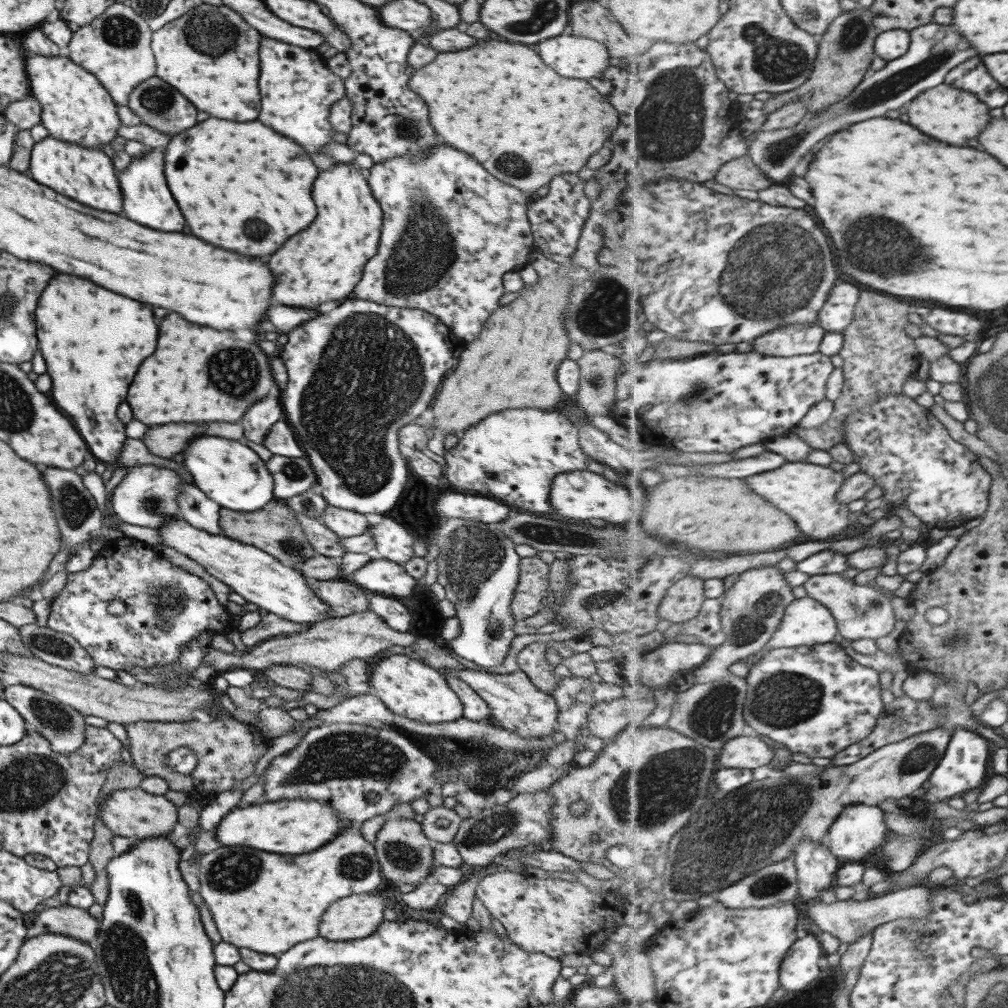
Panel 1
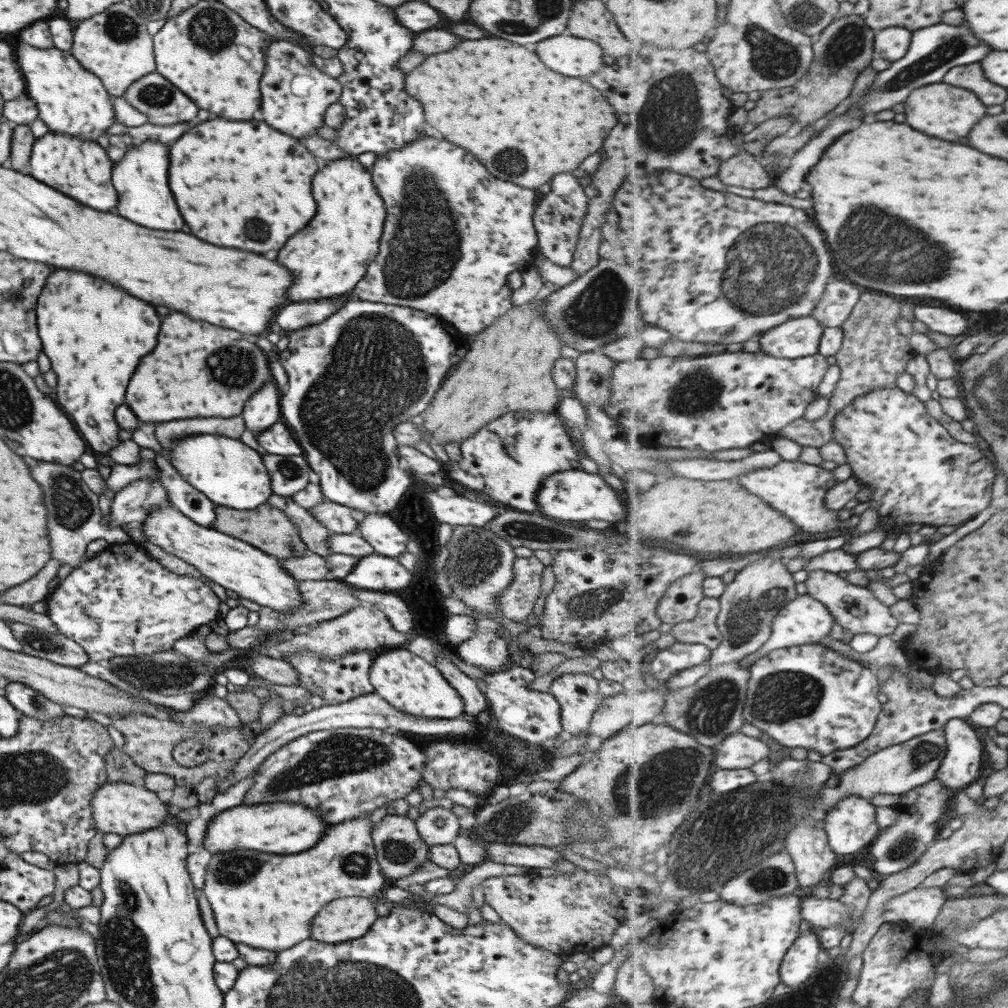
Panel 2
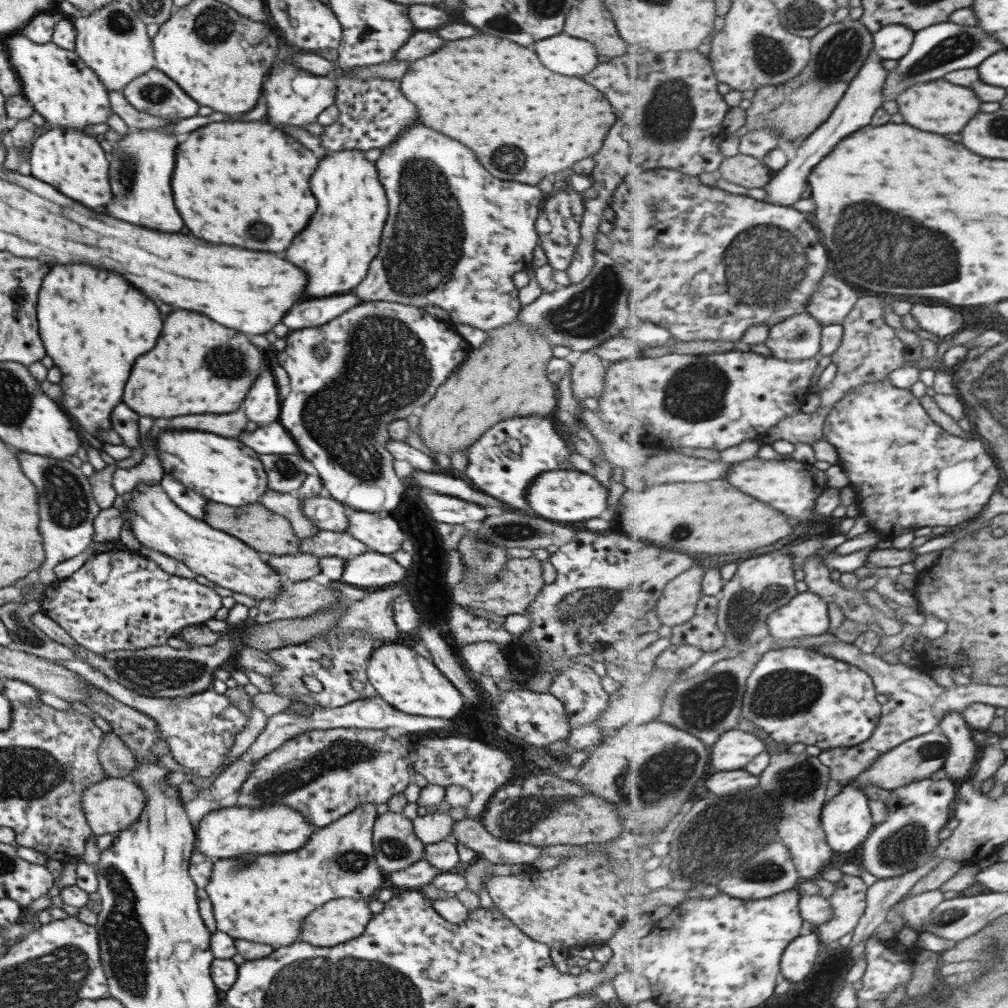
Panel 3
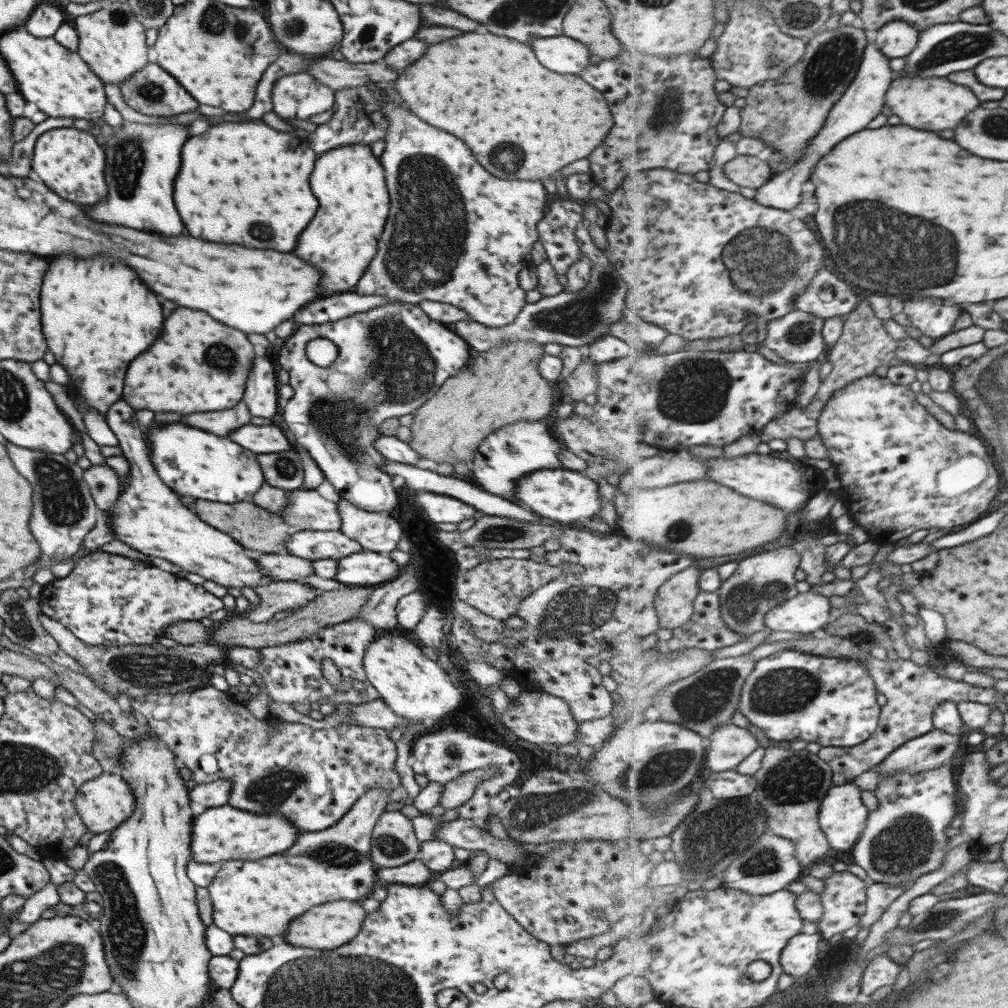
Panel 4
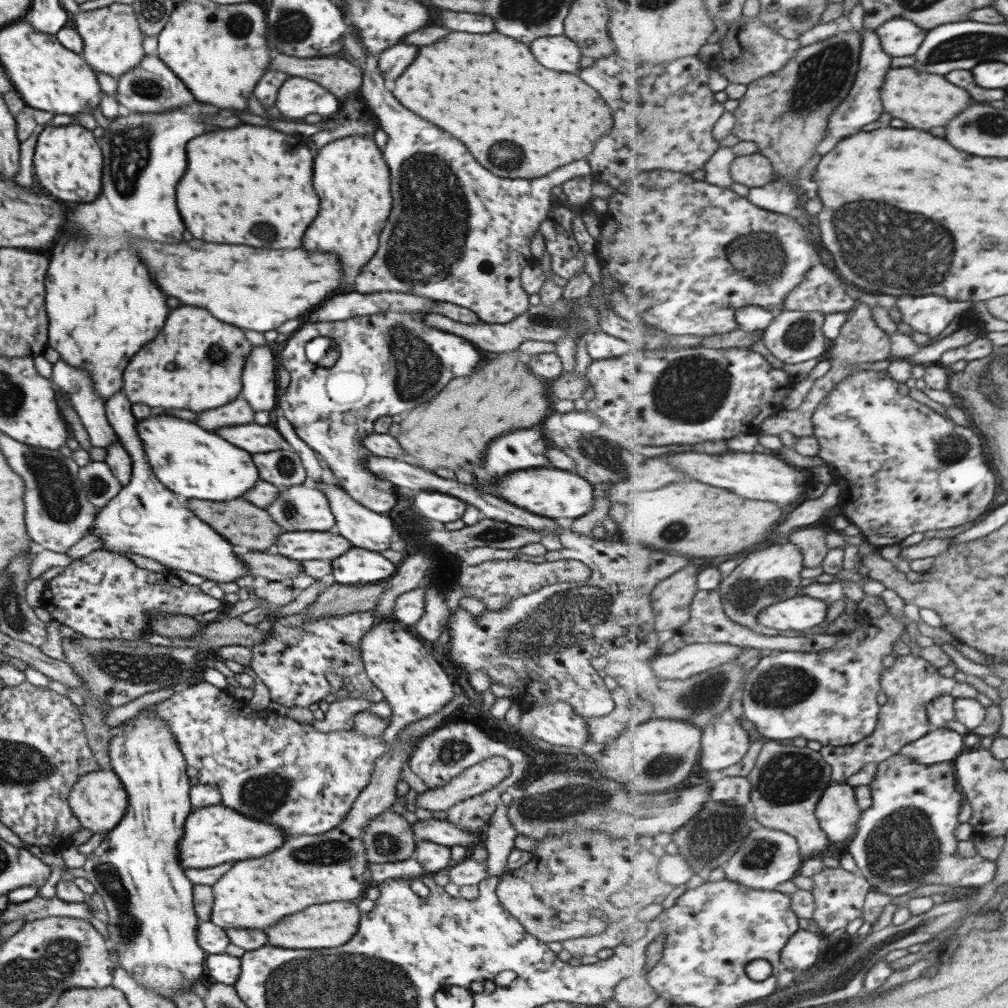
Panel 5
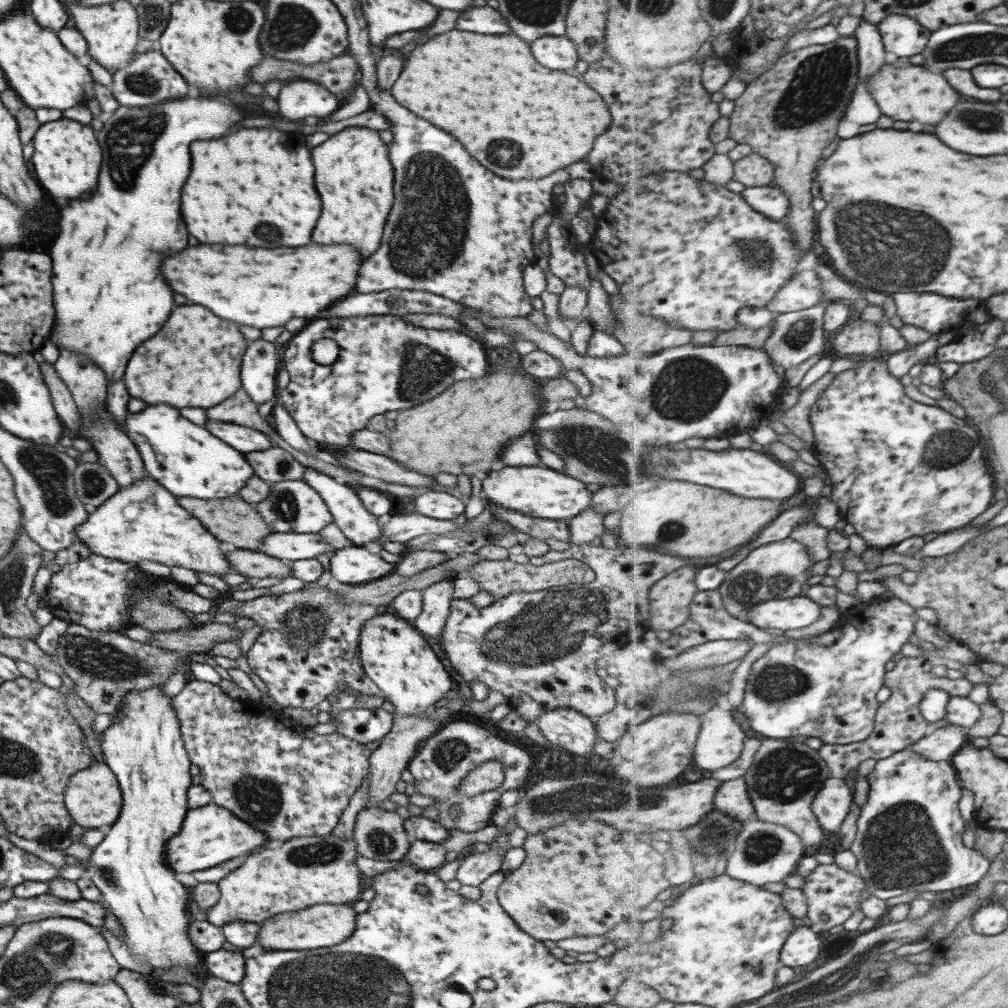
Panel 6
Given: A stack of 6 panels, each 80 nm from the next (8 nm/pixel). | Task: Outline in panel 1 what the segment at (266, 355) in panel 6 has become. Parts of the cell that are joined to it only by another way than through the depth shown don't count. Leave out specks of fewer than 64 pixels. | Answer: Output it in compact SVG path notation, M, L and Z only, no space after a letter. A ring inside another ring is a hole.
M277 391L257 400L257 402L253 402L245 410L245 416L241 416L243 436L251 442L262 444L264 436L269 432L271 426L283 418L281 412L282 407Z

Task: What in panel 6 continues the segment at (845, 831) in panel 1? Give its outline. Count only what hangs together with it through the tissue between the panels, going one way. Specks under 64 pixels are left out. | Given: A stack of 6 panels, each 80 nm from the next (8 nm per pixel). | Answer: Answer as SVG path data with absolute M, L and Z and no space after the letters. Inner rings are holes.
M829 778L814 800L814 810L827 833L837 835L851 812L854 795L843 778Z

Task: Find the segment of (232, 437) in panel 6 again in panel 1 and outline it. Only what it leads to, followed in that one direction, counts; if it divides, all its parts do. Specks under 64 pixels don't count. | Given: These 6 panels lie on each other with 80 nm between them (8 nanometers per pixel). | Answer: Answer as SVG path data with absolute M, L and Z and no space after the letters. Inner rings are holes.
M279 419L273 424L269 432L264 436L262 444L272 455L299 458L305 456L296 440L296 435L288 423Z

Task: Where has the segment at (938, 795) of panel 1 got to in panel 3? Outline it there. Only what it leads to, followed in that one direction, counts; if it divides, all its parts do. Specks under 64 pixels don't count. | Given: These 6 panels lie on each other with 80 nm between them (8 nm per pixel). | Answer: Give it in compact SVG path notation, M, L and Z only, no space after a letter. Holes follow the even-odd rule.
M953 712L953 714L947 714L939 726L939 730L950 738L953 745L948 761L945 763L945 772L958 785L973 777L971 768L977 762L975 752L979 750L979 746L975 744L972 737L975 730L971 730L969 725L962 714Z

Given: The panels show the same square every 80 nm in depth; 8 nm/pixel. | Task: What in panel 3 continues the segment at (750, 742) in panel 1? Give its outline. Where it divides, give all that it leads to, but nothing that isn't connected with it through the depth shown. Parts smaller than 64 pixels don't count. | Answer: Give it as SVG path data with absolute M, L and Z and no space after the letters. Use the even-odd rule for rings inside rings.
M737 727L721 734L711 746L711 751L711 770L742 770L757 754L765 751L765 742L754 733L744 732Z

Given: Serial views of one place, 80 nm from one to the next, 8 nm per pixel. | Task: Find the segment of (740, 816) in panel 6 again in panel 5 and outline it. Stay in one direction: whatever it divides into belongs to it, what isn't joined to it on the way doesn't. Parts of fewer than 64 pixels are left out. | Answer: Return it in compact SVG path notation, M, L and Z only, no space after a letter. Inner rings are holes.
M724 777L713 780L711 797L717 802L725 802L731 806L747 806L752 801L753 785L749 778Z

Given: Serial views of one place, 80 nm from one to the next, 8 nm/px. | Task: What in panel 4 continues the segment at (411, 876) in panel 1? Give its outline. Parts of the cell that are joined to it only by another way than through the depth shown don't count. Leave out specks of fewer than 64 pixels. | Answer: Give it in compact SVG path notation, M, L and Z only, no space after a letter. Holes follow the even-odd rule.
M383 811L373 825L370 834L369 854L378 867L394 867L415 859L420 842L414 835L411 821L398 811Z

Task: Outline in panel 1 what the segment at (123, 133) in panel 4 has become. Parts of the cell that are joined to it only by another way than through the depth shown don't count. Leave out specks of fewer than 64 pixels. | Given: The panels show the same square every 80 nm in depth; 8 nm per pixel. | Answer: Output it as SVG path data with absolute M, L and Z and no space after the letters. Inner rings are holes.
M151 149L145 156L141 158L132 158L131 163L123 172L117 172L117 183L123 196L123 214L125 218L153 228L153 230L161 230L161 232L179 232L185 226L185 220L179 212L179 208L175 206L175 200L171 198L167 186L165 186L165 178L163 178L163 154L159 150Z

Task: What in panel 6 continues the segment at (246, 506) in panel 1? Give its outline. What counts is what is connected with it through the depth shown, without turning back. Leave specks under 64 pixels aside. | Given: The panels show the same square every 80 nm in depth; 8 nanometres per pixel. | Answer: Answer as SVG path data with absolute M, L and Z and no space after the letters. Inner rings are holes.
M147 406L141 412L128 413L124 422L125 433L139 453L144 472L175 497L231 497L254 475L244 453L239 454L201 426L191 424L171 406Z

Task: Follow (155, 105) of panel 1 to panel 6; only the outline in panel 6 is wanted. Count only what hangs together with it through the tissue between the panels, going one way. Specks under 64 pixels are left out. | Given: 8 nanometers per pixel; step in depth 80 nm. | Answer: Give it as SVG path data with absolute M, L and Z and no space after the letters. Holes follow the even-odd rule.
M155 48L137 53L133 60L114 70L109 88L119 105L134 107L183 98L187 94L187 86L183 77L167 62L160 50Z

